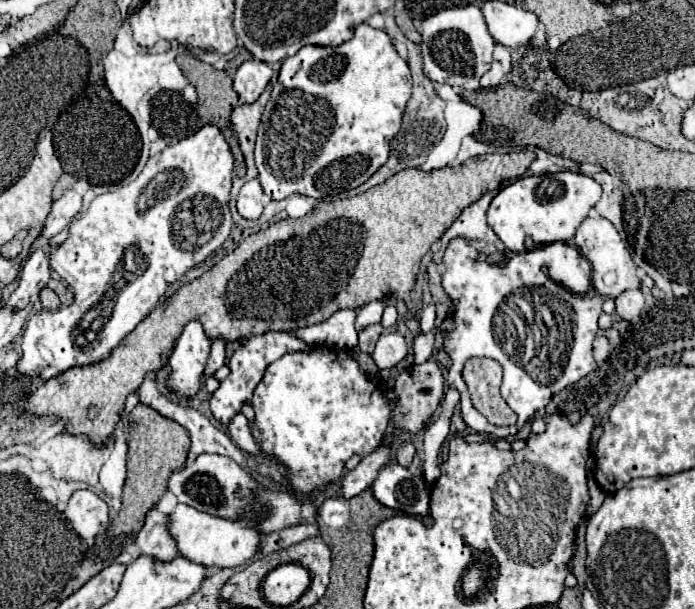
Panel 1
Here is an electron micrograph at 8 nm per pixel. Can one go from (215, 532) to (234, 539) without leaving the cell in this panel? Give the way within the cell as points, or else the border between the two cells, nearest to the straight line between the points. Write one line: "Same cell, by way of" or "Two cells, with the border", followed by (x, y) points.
Same cell, by way of (225, 533)

